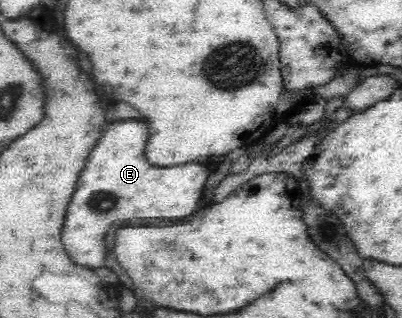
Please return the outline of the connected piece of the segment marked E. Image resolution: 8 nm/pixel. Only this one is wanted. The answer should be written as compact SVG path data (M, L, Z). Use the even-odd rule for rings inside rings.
M126 118L110 126L100 138L92 158L78 180L74 198L68 206L62 242L76 264L88 268L104 266L104 234L116 220L126 218L184 218L198 208L208 170L200 164L180 164L170 168L152 166L142 154L142 140L148 136L144 122Z

